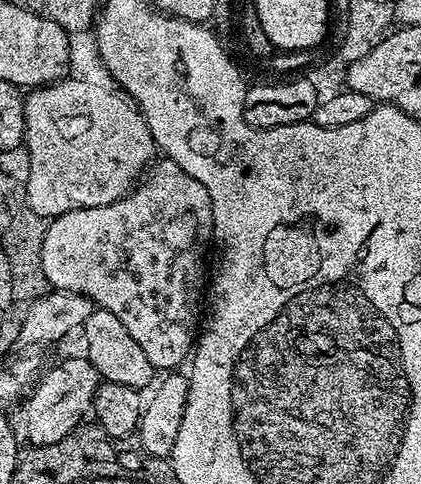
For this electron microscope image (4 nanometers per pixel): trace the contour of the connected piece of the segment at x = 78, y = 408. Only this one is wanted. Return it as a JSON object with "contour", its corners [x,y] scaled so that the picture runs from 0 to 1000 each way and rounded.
{"contour":[[[204,736],[159,738],[140,746],[121,764],[105,769],[81,789],[64,829],[64,903],[74,919],[114,919],[154,907],[188,884],[197,862],[219,851],[226,810],[240,793],[235,769]]]}

